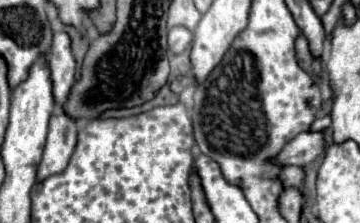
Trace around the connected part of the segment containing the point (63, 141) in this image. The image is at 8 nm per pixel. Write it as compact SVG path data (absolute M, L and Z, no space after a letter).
M55 113L49 121L49 135L45 141L43 159L37 169L37 181L61 173L67 167L75 145L77 145L75 121L67 119L65 113Z

